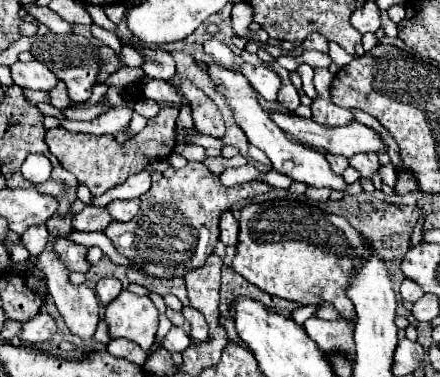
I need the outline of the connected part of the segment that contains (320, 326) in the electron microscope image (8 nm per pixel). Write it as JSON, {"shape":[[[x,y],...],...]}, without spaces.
{"shape":[[[309,318],[303,328],[309,338],[327,354],[345,354],[347,358],[355,358],[353,348],[353,332],[355,324],[351,320],[327,322],[319,318]]]}

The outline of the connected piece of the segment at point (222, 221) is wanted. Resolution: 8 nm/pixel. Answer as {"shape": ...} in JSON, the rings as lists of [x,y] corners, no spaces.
{"shape":[[[227,210],[219,218],[219,240],[225,246],[237,246],[237,234],[239,234],[239,224],[233,218],[233,214]]]}

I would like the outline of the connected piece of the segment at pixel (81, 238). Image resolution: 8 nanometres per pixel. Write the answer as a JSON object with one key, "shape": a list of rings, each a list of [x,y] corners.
{"shape":[[[73,230],[73,232],[69,232],[69,234],[63,236],[63,238],[73,240],[76,244],[83,245],[87,248],[97,246],[101,248],[102,252],[115,264],[128,266],[140,271],[140,268],[136,264],[131,263],[125,255],[115,249],[111,240],[109,240],[102,231],[77,232],[77,230]]]}

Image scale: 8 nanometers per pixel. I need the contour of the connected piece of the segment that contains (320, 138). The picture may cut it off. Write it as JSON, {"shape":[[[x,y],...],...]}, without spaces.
{"shape":[[[271,112],[271,118],[275,120],[275,124],[279,128],[283,128],[289,136],[293,136],[295,140],[299,140],[305,146],[313,146],[313,148],[321,148],[327,150],[331,154],[343,154],[343,156],[353,156],[359,152],[379,152],[379,150],[387,150],[385,144],[381,142],[381,138],[377,136],[377,132],[373,132],[371,128],[359,124],[359,122],[351,122],[343,128],[325,128],[319,126],[317,122],[313,122],[311,118],[299,118],[295,114],[285,114],[285,112]]]}

